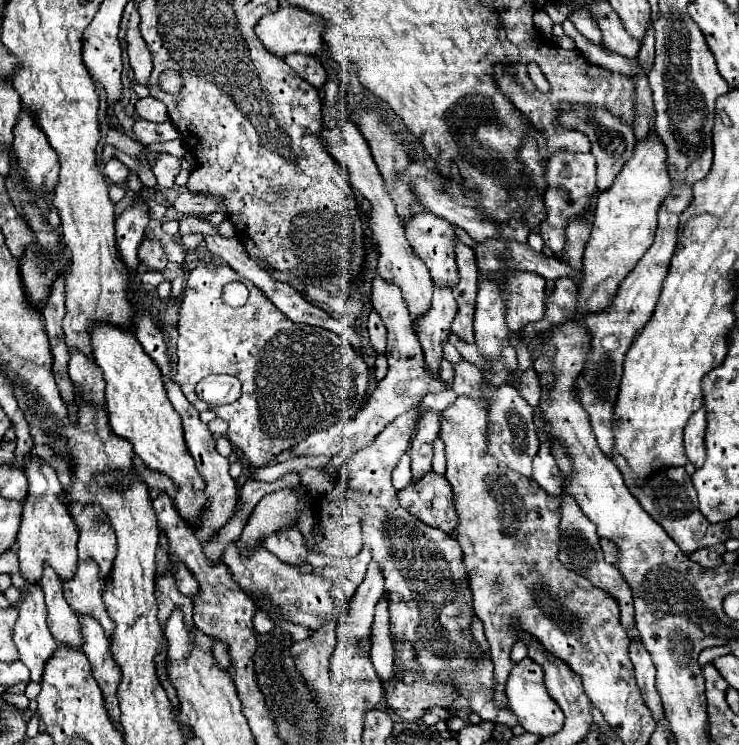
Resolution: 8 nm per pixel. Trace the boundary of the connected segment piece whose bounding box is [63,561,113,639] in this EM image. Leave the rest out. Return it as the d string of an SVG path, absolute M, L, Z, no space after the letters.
M93 561L79 563L75 577L63 583L63 591L69 607L79 615L91 615L93 619L97 619L105 629L105 635L111 639L113 621L109 619L105 611L105 603L101 599L103 583L97 571L97 563Z

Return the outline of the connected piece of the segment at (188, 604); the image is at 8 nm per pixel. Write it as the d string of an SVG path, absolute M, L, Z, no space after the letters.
M167 571L165 575L157 577L157 603L159 603L159 623L161 627L165 627L167 619L171 617L171 613L175 609L183 611L183 619L185 619L185 625L193 631L195 625L193 625L193 617L191 617L191 609L193 609L193 601L185 595L181 595L175 587L175 579L173 579L173 573Z

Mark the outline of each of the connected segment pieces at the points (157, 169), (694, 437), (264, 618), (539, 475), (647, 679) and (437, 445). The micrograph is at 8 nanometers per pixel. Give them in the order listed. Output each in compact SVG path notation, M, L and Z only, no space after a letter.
M159 153L151 165L151 171L157 177L159 187L173 187L173 179L181 171L181 159L169 153Z
M701 407L699 411L695 411L695 415L689 419L687 427L685 427L685 451L689 461L695 465L695 469L701 469L703 461L705 461L705 407Z
M258 610L253 618L254 629L260 634L267 634L274 628L274 623L269 619L267 613Z
M541 447L539 453L533 459L533 475L531 475L543 489L547 489L553 495L561 495L561 477L559 477L559 469L555 465L553 455L549 453L549 447Z
M631 643L631 661L635 665L635 677L637 677L637 685L641 689L643 701L649 707L655 723L659 723L663 715L663 707L655 689L655 667L641 643Z
M437 437L433 444L433 471L437 475L445 475L445 455L443 455L443 441Z

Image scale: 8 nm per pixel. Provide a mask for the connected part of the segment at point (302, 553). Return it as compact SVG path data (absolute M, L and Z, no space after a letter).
M295 527L279 531L277 535L271 535L263 545L269 553L273 553L283 563L289 563L289 565L303 565L305 563L307 547L305 547L303 535Z

